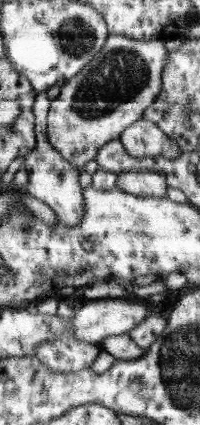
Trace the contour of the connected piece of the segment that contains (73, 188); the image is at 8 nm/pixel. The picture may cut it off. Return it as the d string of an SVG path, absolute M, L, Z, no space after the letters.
M40 92L40 101L36 101L36 149L28 153L25 158L24 167L28 172L28 184L26 194L36 197L46 203L50 209L56 212L60 222L66 226L78 226L84 216L83 190L78 183L79 171L75 165L70 164L62 158L62 155L52 148L48 143L48 113L50 111L50 100L47 92Z

